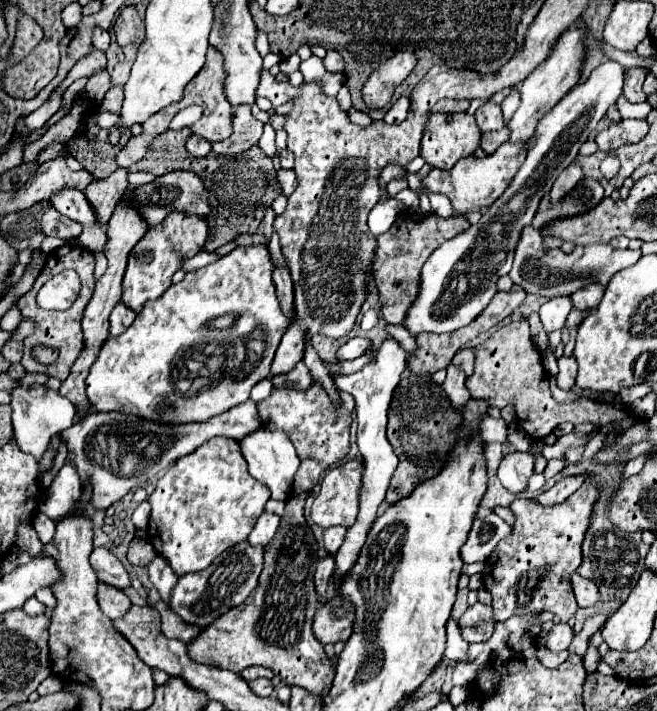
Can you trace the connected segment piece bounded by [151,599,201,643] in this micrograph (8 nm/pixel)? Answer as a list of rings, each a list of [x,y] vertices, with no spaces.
[[[161,599],[151,607],[155,607],[161,613],[161,627],[167,637],[175,637],[181,639],[183,643],[189,643],[189,639],[193,639],[201,631],[199,627],[185,627],[185,623],[181,623],[181,619],[173,611],[169,611],[169,605],[163,603]]]

